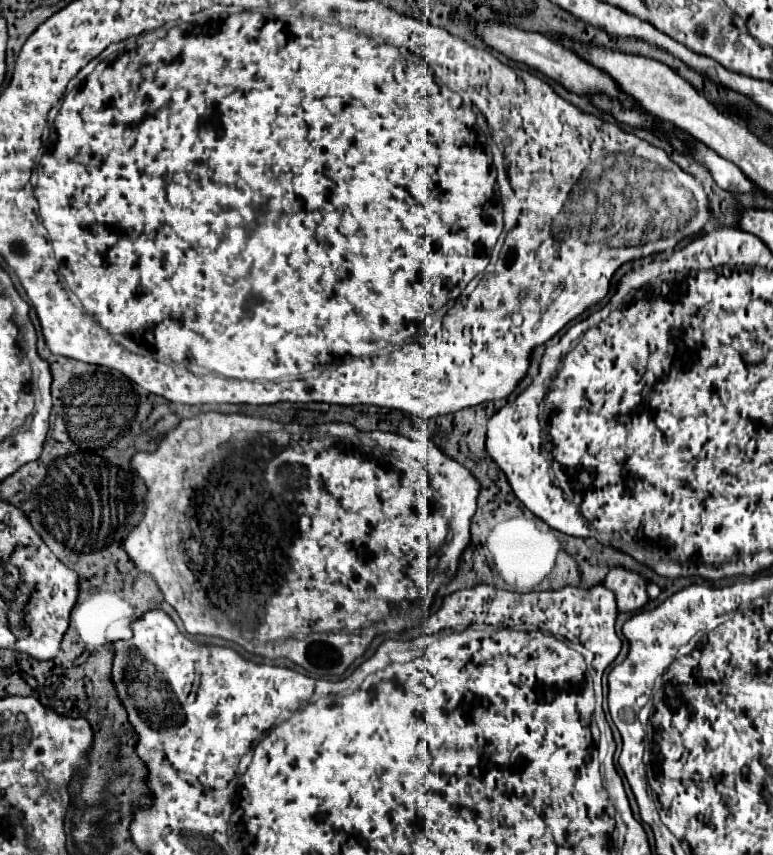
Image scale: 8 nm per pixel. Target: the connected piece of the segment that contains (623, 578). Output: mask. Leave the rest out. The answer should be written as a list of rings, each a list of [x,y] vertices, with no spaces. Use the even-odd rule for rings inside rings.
[[[612,568],[604,580],[618,598],[618,612],[634,612],[646,606],[646,582],[640,574],[628,572],[624,568]]]

